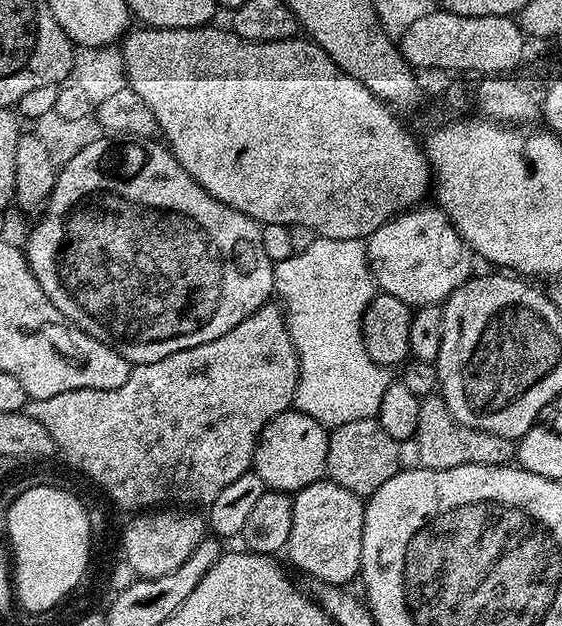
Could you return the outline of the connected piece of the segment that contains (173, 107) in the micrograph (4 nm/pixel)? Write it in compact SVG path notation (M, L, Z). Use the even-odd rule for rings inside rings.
M207 25L194 28L174 28L164 30L141 26L140 31L129 30L122 40L122 52L124 57L127 86L132 88L142 101L150 107L150 113L154 113L156 125L163 142L166 144L172 156L218 201L238 209L243 215L248 215L257 223L281 223L288 228L294 225L306 225L306 229L314 229L317 237L322 239L362 239L374 234L386 221L417 205L425 202L424 194L429 194L433 186L432 166L428 164L428 156L424 154L424 148L416 139L400 124L400 119L395 110L383 103L378 96L370 93L362 81L350 77L336 64L329 55L322 50L317 43L307 37L293 37L282 41L270 41L269 43L247 43L245 39L239 39L231 30L223 31L215 25Z

